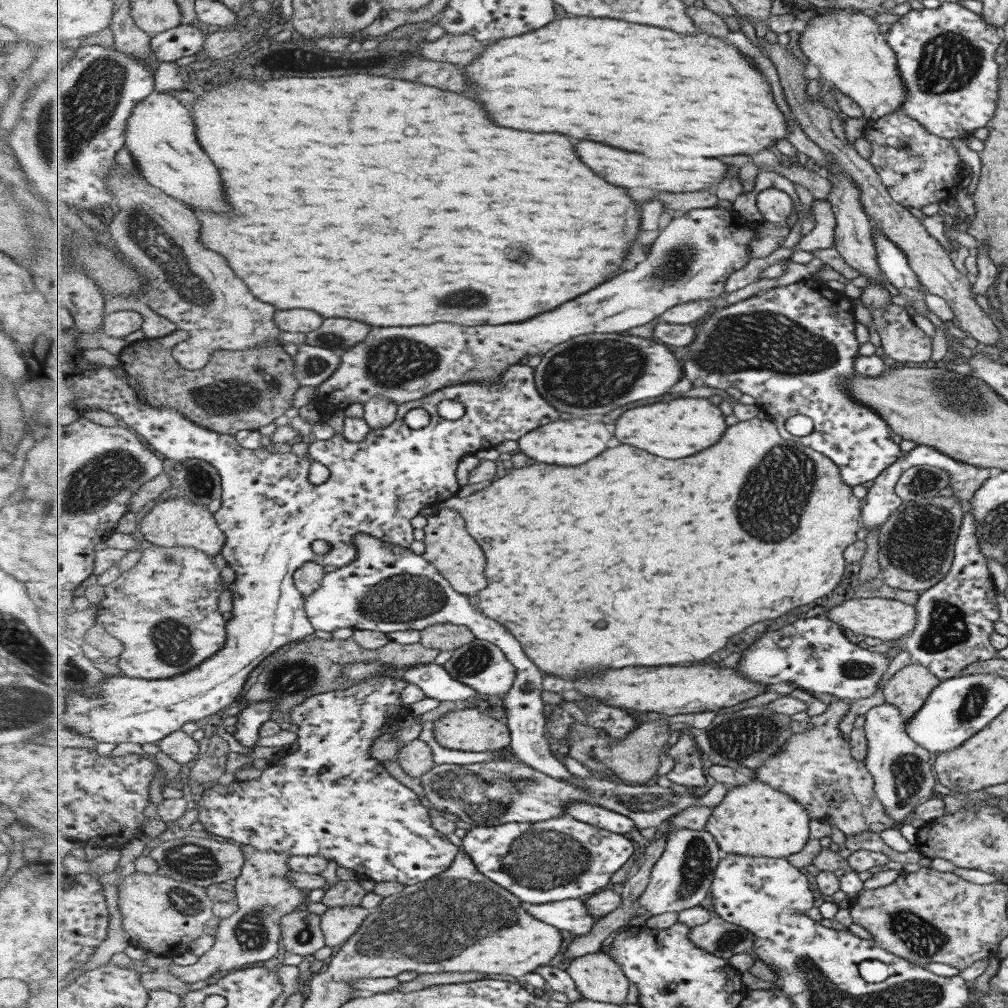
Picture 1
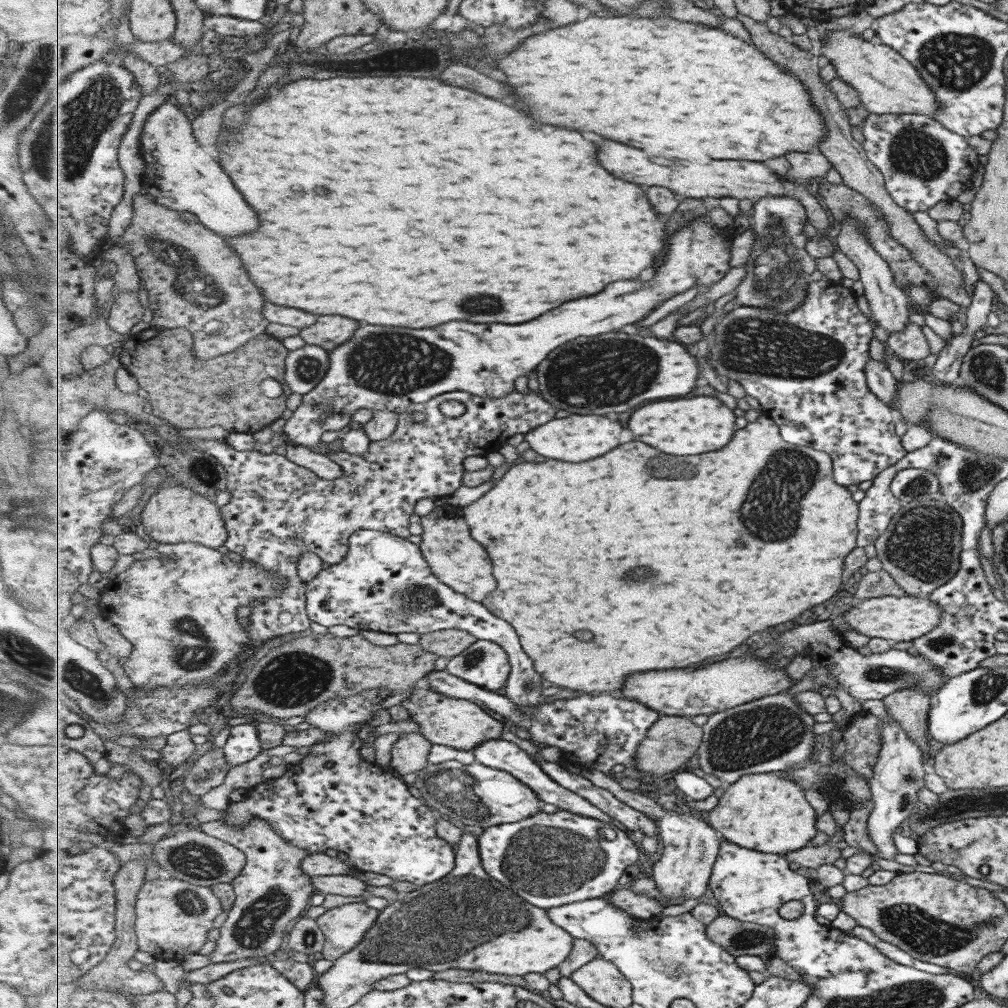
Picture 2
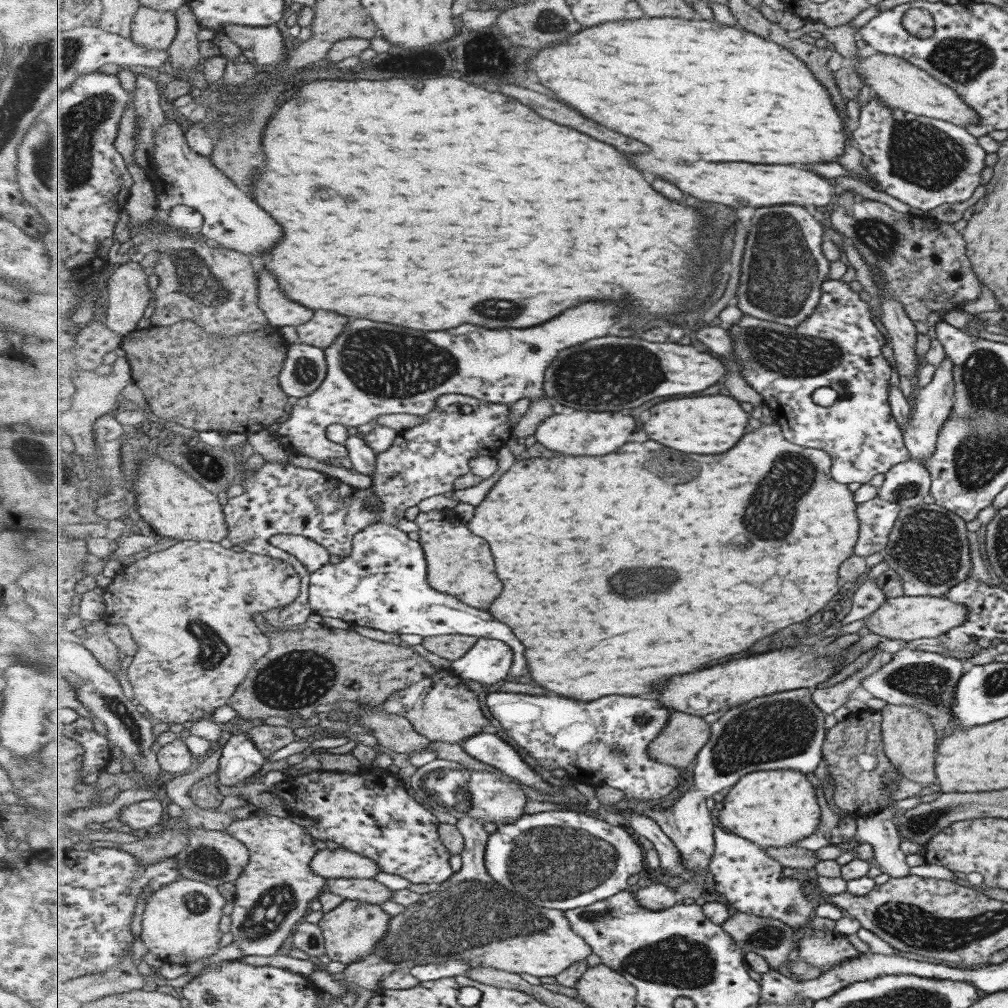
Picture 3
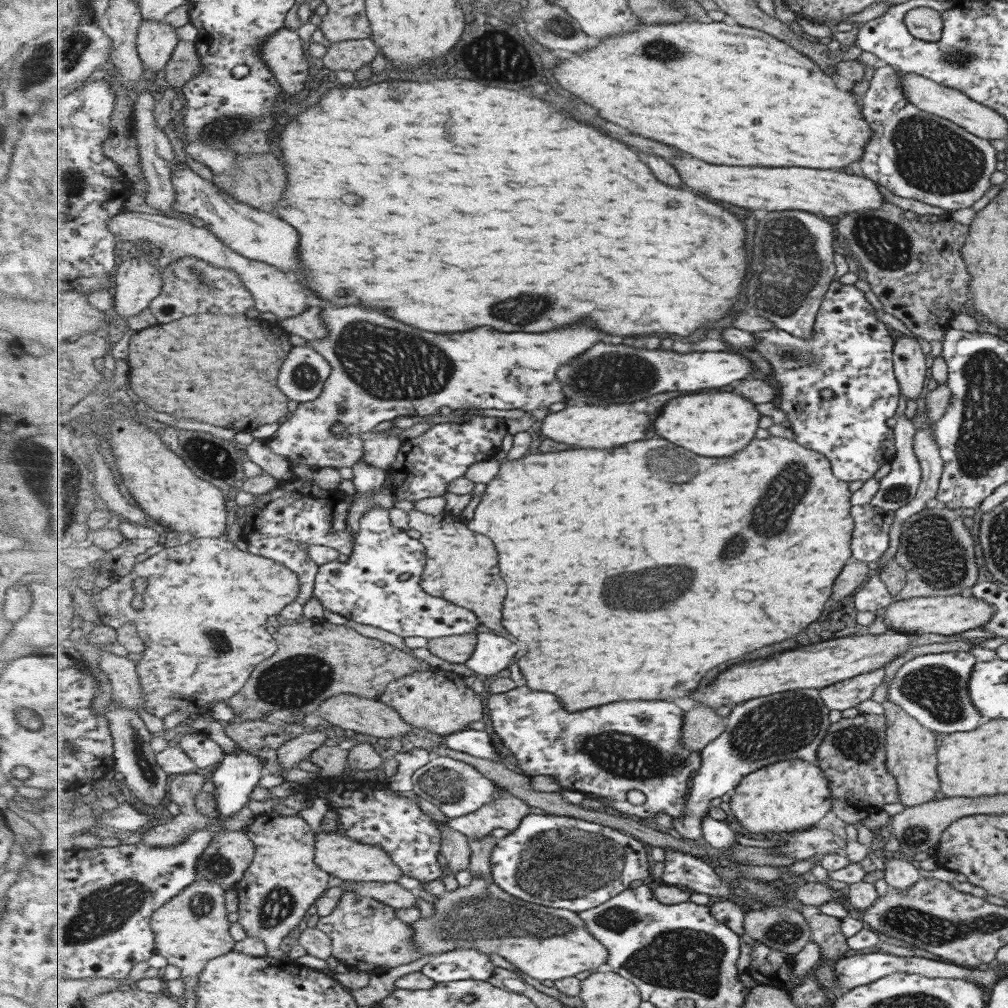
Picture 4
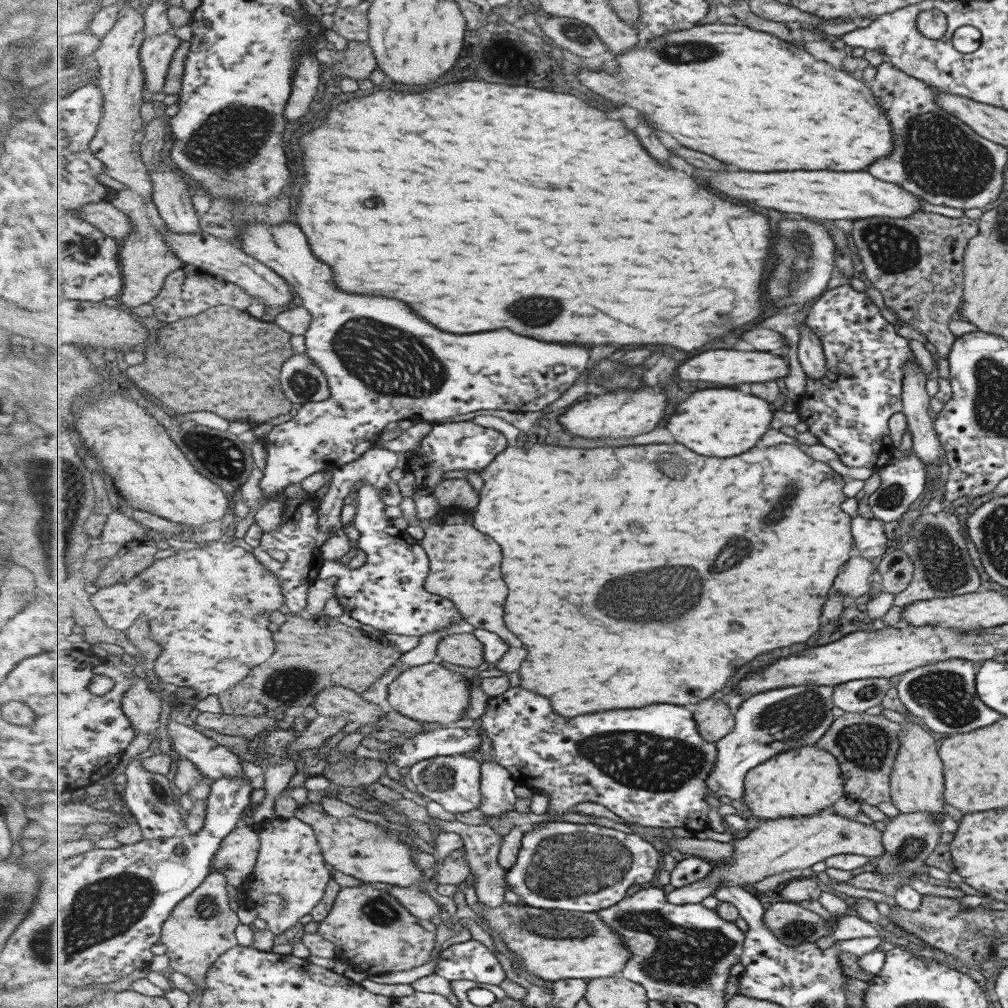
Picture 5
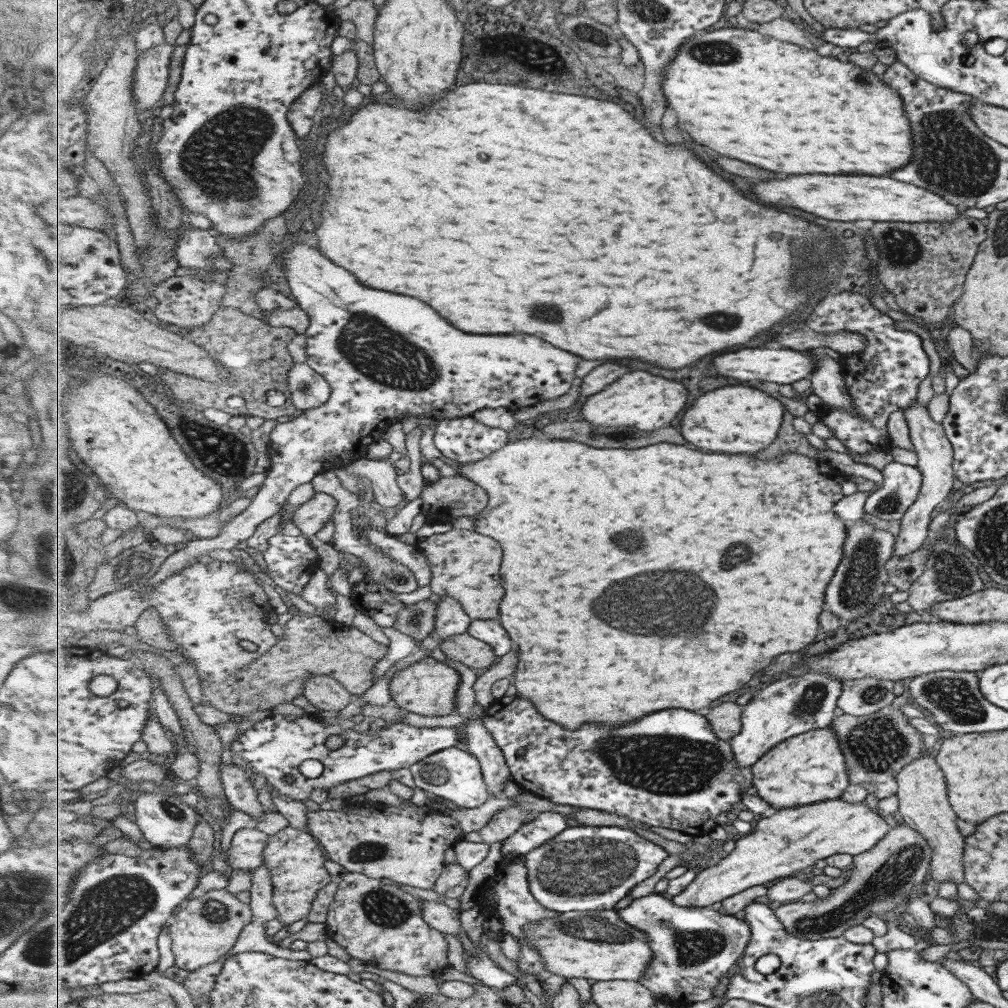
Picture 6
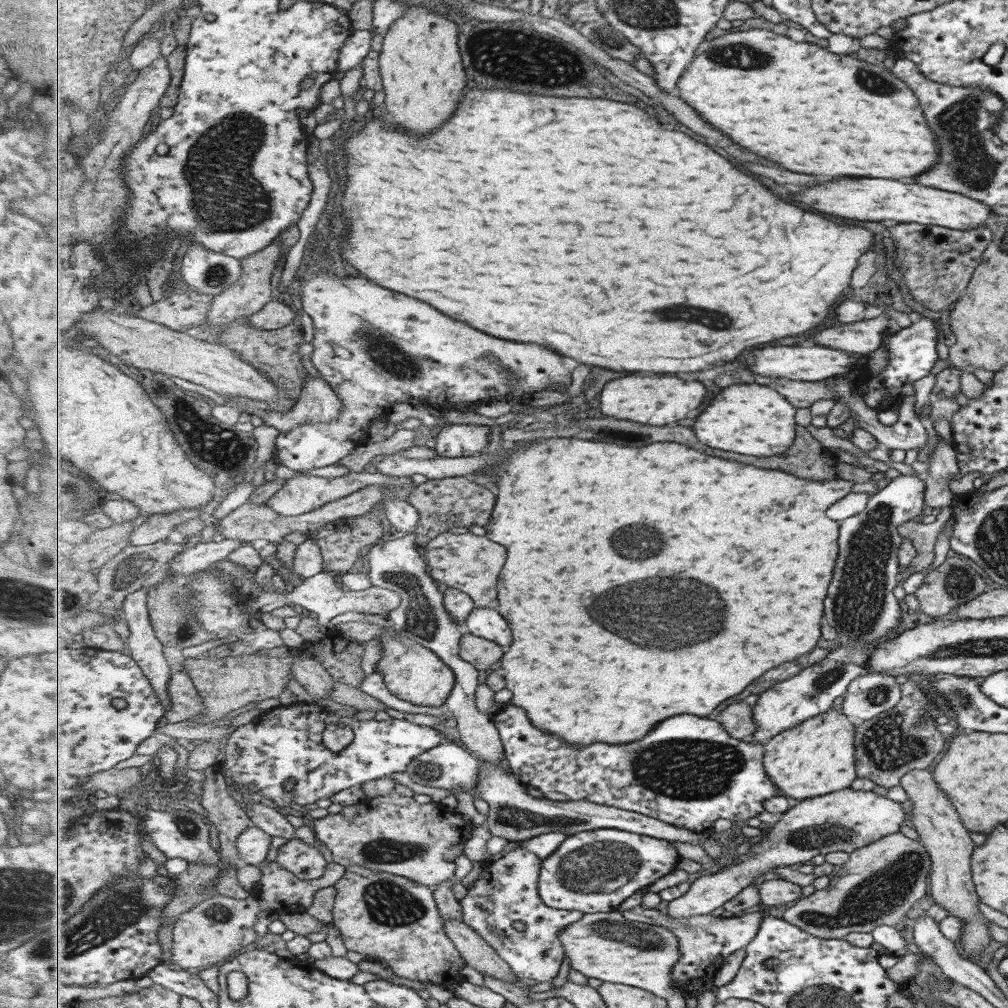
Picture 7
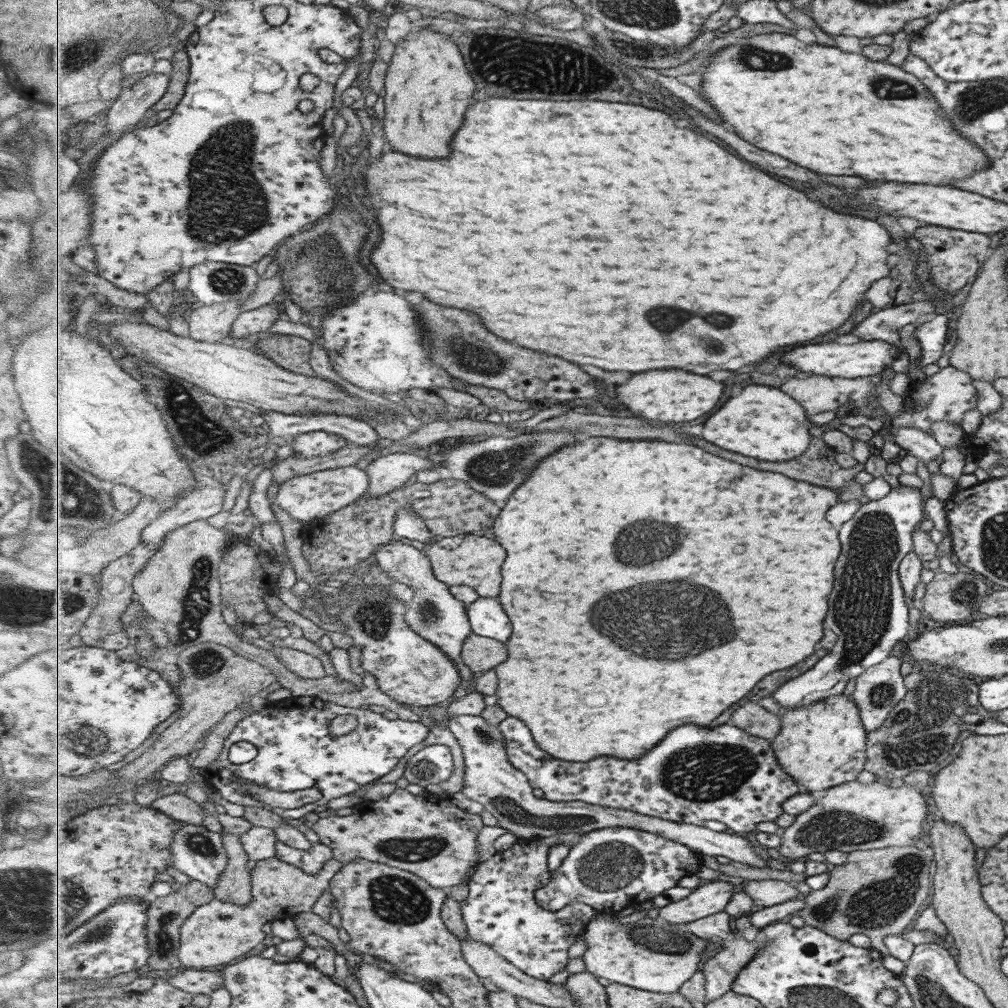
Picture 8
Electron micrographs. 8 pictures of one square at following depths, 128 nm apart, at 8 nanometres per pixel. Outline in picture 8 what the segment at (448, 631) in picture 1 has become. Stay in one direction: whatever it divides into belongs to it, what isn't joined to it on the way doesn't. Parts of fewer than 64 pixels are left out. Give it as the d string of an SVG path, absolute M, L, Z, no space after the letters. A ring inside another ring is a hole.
M473 633L465 639L462 658L473 672L484 673L503 664L509 654L503 642Z

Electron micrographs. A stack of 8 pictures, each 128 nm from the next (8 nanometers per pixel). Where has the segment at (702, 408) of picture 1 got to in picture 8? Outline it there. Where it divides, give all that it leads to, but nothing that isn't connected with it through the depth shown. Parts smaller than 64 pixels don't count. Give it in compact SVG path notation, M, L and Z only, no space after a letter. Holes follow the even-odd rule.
M753 384L747 386L741 396L731 398L719 412L715 412L715 416L711 416L711 420L707 420L703 438L743 456L785 462L795 460L809 450L813 438L809 418L807 410L783 390Z

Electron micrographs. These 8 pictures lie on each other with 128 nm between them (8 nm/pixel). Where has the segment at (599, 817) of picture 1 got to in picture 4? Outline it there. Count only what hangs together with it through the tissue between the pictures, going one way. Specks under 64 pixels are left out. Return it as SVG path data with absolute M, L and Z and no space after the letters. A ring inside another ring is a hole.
M465 729L445 735L443 740L444 744L440 746L444 746L449 751L463 752L481 759L503 762L491 744L491 736L485 731Z

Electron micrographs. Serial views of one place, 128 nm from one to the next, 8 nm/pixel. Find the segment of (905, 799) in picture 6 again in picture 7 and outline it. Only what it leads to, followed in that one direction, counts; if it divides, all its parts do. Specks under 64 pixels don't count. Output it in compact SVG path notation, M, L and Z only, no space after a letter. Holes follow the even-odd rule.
M914 769L907 772L900 779L899 786L911 803L908 824L916 831L930 860L929 896L934 904L939 904L943 910L947 910L947 916L955 916L963 922L960 927L961 936L956 945L965 958L985 969L988 955L982 956L981 950L991 944L991 934L985 926L987 919L977 909L977 902L980 900L975 893L969 867L974 844L966 828L961 826L955 810L947 802L945 794L937 789L929 770Z

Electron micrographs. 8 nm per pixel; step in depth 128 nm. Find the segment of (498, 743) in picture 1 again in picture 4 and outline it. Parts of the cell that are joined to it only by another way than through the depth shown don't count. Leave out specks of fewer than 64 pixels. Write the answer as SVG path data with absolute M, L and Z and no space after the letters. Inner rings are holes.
M429 668L417 671L395 680L386 687L379 698L391 705L409 724L433 731L441 736L469 729L471 722L482 720L483 702L481 695L476 694L465 684L465 677L449 671Z

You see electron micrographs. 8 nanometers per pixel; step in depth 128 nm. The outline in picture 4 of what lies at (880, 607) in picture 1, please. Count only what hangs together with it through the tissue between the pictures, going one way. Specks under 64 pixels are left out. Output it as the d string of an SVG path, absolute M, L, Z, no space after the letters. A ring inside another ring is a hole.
M960 595L951 596L923 596L917 598L907 598L905 600L893 600L885 607L883 623L890 626L891 630L899 633L913 634L959 634L971 628L980 628L993 616L995 607L975 597L965 597Z

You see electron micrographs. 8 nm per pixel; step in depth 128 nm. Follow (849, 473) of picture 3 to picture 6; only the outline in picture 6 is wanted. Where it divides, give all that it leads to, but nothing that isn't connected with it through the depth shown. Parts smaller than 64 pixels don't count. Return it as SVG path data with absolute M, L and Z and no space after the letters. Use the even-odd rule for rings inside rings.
M839 292L839 294L830 294L817 302L811 324L808 324L814 332L820 334L832 334L833 332L857 332L865 338L865 348L855 354L841 354L839 356L839 366L845 387L847 387L852 404L854 405L851 412L845 410L833 409L831 406L822 402L821 408L815 410L818 420L826 424L832 432L832 436L839 439L843 445L852 453L870 452L871 450L881 450L888 448L889 442L884 439L887 435L887 417L893 411L899 411L907 408L909 404L916 400L917 386L925 378L929 370L929 360L927 354L921 347L921 338L915 332L909 330L895 330L892 320L882 312L877 312L868 298L863 298L859 294L851 292Z

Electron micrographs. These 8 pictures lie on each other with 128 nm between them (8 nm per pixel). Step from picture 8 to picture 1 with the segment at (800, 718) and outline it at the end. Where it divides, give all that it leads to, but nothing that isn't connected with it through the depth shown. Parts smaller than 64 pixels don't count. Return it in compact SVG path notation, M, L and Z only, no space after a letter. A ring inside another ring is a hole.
M751 779L746 784L732 787L706 825L723 854L763 857L787 857L801 852L811 838L811 816L806 806L794 800L789 793L772 788L759 780Z

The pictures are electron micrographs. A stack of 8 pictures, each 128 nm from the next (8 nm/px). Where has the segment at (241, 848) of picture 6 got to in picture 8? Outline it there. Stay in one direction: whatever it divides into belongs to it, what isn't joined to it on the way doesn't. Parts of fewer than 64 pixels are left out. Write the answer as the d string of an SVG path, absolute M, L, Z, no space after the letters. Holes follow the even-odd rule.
M257 826L241 835L243 848L251 860L267 860L276 856L278 838L275 832L273 828Z

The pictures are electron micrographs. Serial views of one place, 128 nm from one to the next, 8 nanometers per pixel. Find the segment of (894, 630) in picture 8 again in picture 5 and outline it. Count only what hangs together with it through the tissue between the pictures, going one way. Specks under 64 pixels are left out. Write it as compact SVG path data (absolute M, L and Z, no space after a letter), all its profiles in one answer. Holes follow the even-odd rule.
M911 452L909 455L903 455L892 463L883 464L877 469L879 479L878 488L868 496L867 505L870 512L880 520L891 522L897 520L905 509L923 492L924 481L926 480L926 473L924 472L923 462ZM855 554L843 565L843 572L835 578L833 590L843 598L843 606L849 606L855 598L871 592L871 574L875 567L869 559ZM789 686L744 698L736 712L735 730L718 746L718 764L708 784L715 793L745 804L746 777L767 760L793 748L816 744L833 722L831 715L833 687Z

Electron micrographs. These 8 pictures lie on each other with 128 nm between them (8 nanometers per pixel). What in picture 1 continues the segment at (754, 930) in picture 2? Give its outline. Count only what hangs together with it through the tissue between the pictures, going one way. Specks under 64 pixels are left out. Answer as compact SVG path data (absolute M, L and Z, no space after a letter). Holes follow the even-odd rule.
M716 915L709 922L693 927L689 937L697 947L727 959L735 954L751 952L757 940L757 935L751 930Z

